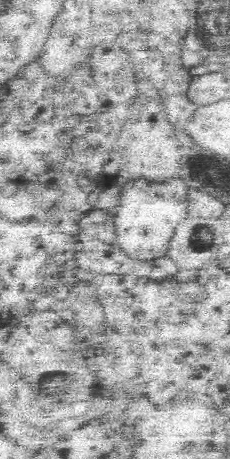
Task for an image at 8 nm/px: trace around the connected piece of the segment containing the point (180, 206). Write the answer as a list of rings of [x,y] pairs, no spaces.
[[[174,175],[164,183],[136,178],[117,189],[108,205],[107,218],[118,232],[119,249],[128,257],[142,261],[166,256],[176,231],[190,219],[189,191],[187,183],[179,175]]]

